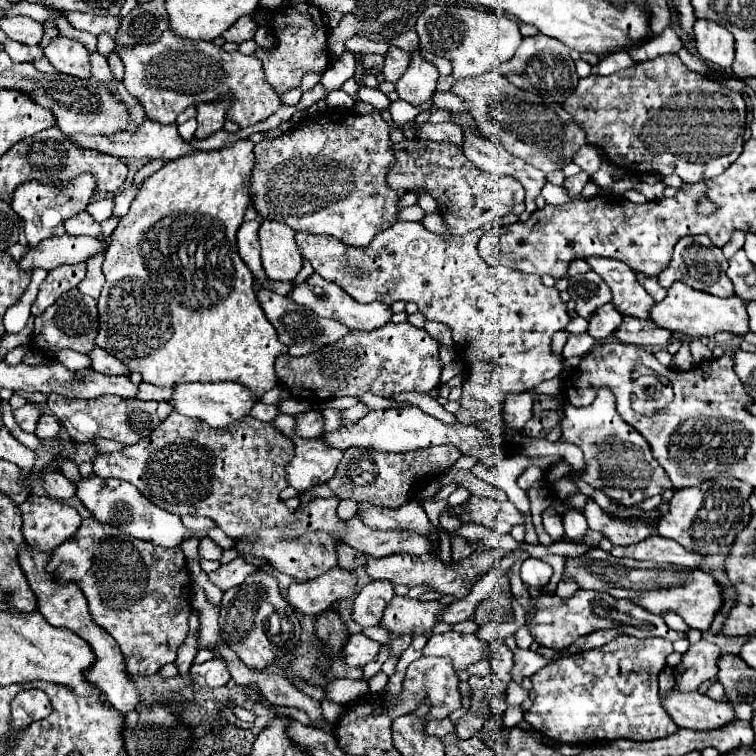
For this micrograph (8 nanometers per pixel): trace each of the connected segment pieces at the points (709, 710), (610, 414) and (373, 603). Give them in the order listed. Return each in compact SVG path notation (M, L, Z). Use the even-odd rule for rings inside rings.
M672 689L666 693L664 709L678 727L694 729L694 731L710 731L722 727L736 719L732 705L728 701L720 703L708 699L706 695L694 693L680 693Z
M600 387L598 397L590 407L576 409L574 405L566 405L564 413L566 417L560 423L562 439L578 445L588 463L586 473L578 475L578 479L586 481L594 489L602 489L610 499L624 505L634 505L660 495L666 489L674 489L666 471L662 471L660 463L652 457L646 439L618 415L616 399L610 387Z
M372 581L362 587L354 599L352 619L360 627L376 627L390 599L394 597L394 587L388 581Z

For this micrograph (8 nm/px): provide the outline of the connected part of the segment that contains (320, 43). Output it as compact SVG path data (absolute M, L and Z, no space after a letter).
M294 3L292 7L278 11L270 15L272 19L272 33L276 35L276 47L268 53L264 49L256 51L256 57L264 65L266 81L274 87L278 93L286 93L290 89L300 87L300 79L310 73L322 73L328 67L328 49L326 49L326 39L328 39L328 29L322 21L322 11L310 3Z

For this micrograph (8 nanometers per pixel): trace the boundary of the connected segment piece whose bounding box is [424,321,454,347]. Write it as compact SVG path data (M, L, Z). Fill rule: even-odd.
M426 321L424 329L440 343L440 345L448 345L448 347L454 347L454 341L452 341L452 333L450 329L444 325L444 323L436 323L436 321Z

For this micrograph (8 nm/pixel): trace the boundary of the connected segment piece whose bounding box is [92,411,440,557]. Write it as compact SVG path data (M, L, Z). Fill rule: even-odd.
M172 411L144 441L118 453L98 455L92 465L98 477L114 477L132 483L144 497L168 513L210 517L232 539L256 539L258 529L284 527L282 539L298 539L298 535L306 531L324 531L340 543L374 557L392 553L424 555L432 549L440 549L440 541L412 531L370 529L360 523L358 517L342 523L342 519L336 517L336 497L316 497L305 507L290 511L278 495L286 487L284 467L292 457L294 443L274 429L272 423L246 417L230 427L214 429L206 427L200 419L190 419Z

